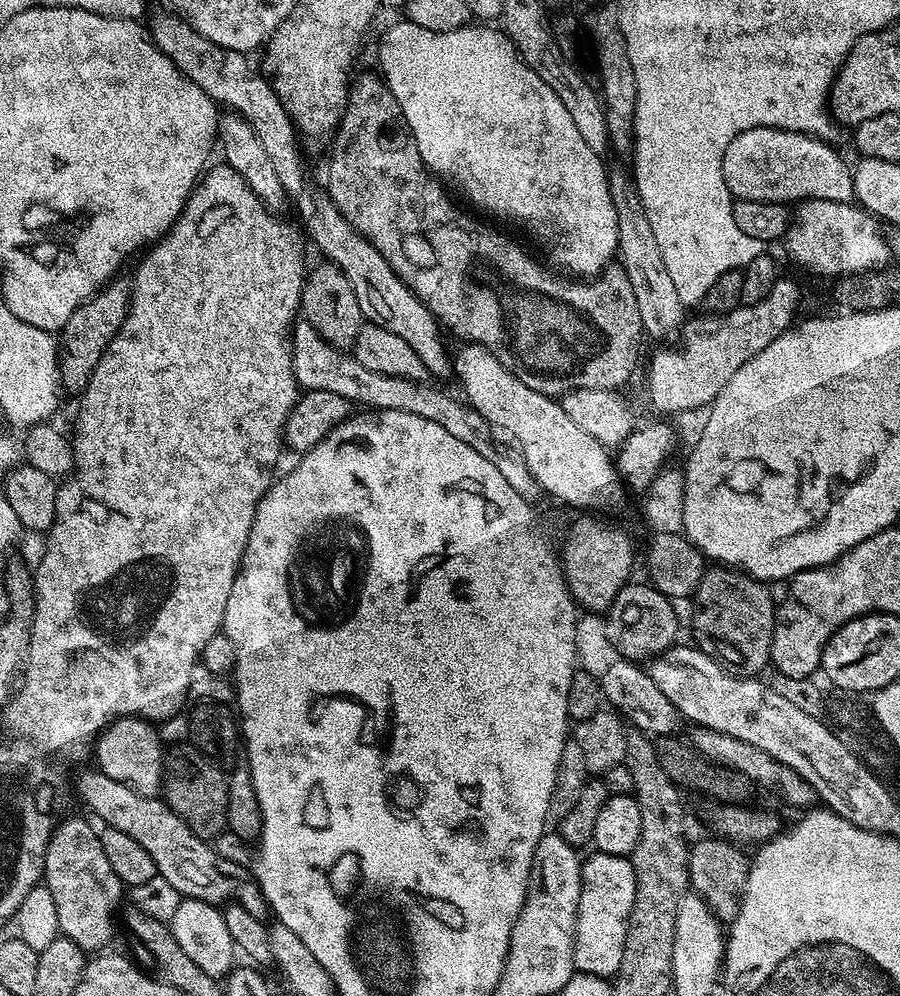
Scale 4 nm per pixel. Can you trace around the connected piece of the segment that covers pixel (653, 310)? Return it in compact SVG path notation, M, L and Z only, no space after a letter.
M611 169L608 172L608 185L610 186L610 194L614 202L614 208L618 214L618 253L619 267L626 270L626 276L630 278L630 286L634 286L634 298L638 302L638 312L642 318L642 326L644 327L644 336L660 340L656 342L668 342L673 338L681 335L682 329L686 323L686 306L678 298L678 294L674 290L674 282L670 282L670 274L666 274L666 262L662 262L662 250L658 250L658 242L654 238L654 230L650 226L650 222L646 218L646 210L640 201L640 195L636 192L636 185L633 177L628 176L622 169Z

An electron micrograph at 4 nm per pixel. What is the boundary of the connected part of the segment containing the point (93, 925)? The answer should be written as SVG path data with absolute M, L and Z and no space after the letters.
M72 816L55 825L52 830L52 837L46 846L44 855L44 875L42 877L43 887L50 890L54 898L54 907L58 913L58 926L60 935L74 942L86 954L96 954L112 940L112 931L116 924L112 919L116 916L116 907L120 904L120 895L126 892L125 885L121 884L118 874L114 874L106 854L102 851L100 832L92 829L80 816Z

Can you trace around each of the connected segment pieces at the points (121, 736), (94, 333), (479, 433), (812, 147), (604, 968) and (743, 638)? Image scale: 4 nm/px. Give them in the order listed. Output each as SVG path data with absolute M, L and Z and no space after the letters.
M122 716L112 721L96 738L94 756L96 752L95 767L104 772L115 782L124 783L138 795L159 797L164 783L164 753L165 745L162 743L159 731L149 721L141 720L135 716Z
M113 278L66 322L66 326L58 333L60 350L60 382L65 389L79 393L88 384L92 371L98 366L102 354L110 346L110 342L118 334L122 322L128 316L128 301L132 298L132 286L127 279Z
M302 318L297 319L292 326L292 365L294 378L301 389L309 392L330 390L330 394L342 394L342 398L351 400L356 406L367 406L372 410L402 410L406 414L418 414L418 418L430 418L430 422L438 422L442 430L450 430L454 438L466 442L474 450L478 450L478 454L494 462L502 478L506 478L506 482L514 486L514 491L521 498L536 502L536 499L542 496L540 483L538 478L534 478L534 474L530 474L530 466L526 466L526 462L521 460L511 447L503 448L495 440L497 437L492 425L486 423L482 414L475 412L463 399L455 400L444 392L428 387L430 385L424 382L374 374L374 370L366 370L366 366L362 366L362 362L358 362L355 356L345 354L332 344L327 344L322 334L318 334L314 326L310 326L310 322Z
M755 127L736 135L722 158L722 178L733 199L768 201L775 204L796 204L807 199L851 203L853 194L852 168L825 139L776 127Z
M599 850L593 853L593 856L583 857L581 866L574 969L577 973L612 978L620 968L622 950L626 946L626 930L634 906L636 879L629 857L615 856Z
M712 566L704 573L694 593L696 609L692 612L692 636L695 647L712 660L723 664L733 673L749 678L760 674L769 667L772 658L772 635L776 625L776 609L778 605L770 598L768 584L763 580L755 580L745 572L727 566Z

